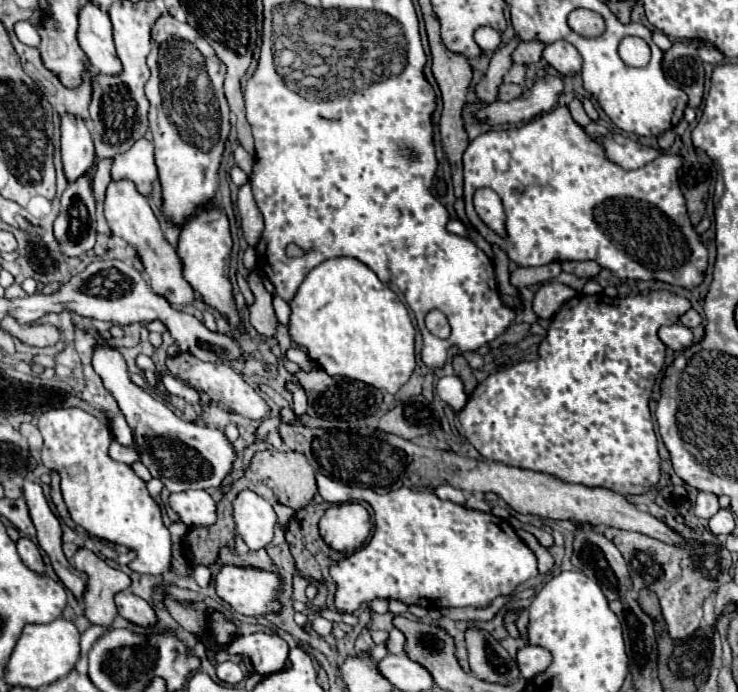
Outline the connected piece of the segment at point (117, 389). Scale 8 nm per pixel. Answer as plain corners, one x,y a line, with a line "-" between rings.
99,344
93,354
93,368
127,418
127,424
133,430
133,442
135,450
139,452
139,460
147,466
153,478
159,478
169,492
207,490
221,486
221,482
231,474
235,462
233,444
221,430
177,418
165,402
155,400
149,392
129,380
125,360
113,348

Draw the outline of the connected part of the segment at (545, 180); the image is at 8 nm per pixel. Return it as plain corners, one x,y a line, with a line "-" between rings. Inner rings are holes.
555,108
553,112
549,114
543,114
539,118
535,118
533,122
527,122
525,126
521,128
511,128
511,130
489,130
489,132
483,132
481,136
477,136
469,148
465,150
463,154
463,164
465,164
465,212
467,212
467,218
469,222
477,228
477,232
489,242
489,244
497,244
507,256
511,262
515,262
517,266
543,266
543,264
551,264
551,262
565,262
565,260
593,260
597,264
601,264
603,268
611,270
615,276
619,278
633,278
633,280
661,280
661,282
667,282
667,284
677,284
677,286
683,286
683,288
695,288
703,276
705,276
705,270
707,270
707,248
699,242
699,236
695,232
695,228
691,226
689,222
689,216
687,216
687,208
685,208
685,198
679,190
679,184
677,184
677,170
681,168
683,160
679,156
671,156
671,154
663,154
663,156
657,156
653,162
645,164
643,168
637,168
637,170
623,170
619,168
617,164
609,162
603,154
603,148
591,140
583,128
571,118
569,114
569,108
-
477,188
491,188
499,194
499,198
503,200
503,208
505,208
505,214
507,214
507,238
499,238
493,230
489,230
483,222
479,222
479,216
475,214
475,208
473,208
473,194

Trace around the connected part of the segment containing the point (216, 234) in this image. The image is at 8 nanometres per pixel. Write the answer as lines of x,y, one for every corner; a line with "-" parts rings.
209,204
207,210
199,212
191,220
185,222
181,236
179,236
179,248
177,254
181,258
183,266
183,278
189,282
193,292
203,300
207,306
221,312
229,326
233,326
239,332
245,332
245,326
239,320
239,312
235,308
233,288
229,280
229,254
231,254
231,234
229,234
229,222
227,216
217,210
215,204

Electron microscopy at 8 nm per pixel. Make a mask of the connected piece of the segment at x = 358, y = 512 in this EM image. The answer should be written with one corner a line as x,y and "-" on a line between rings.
359,502
331,506
319,522
323,540
337,552
351,554
359,550
369,537
372,519

